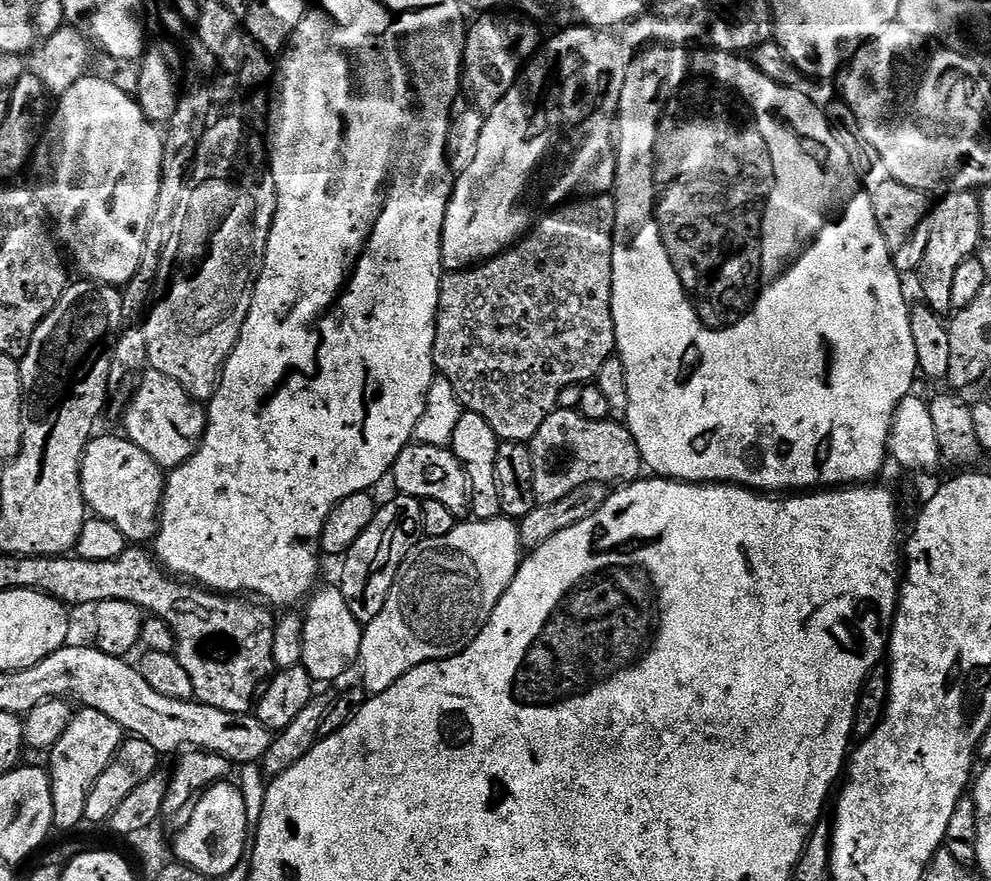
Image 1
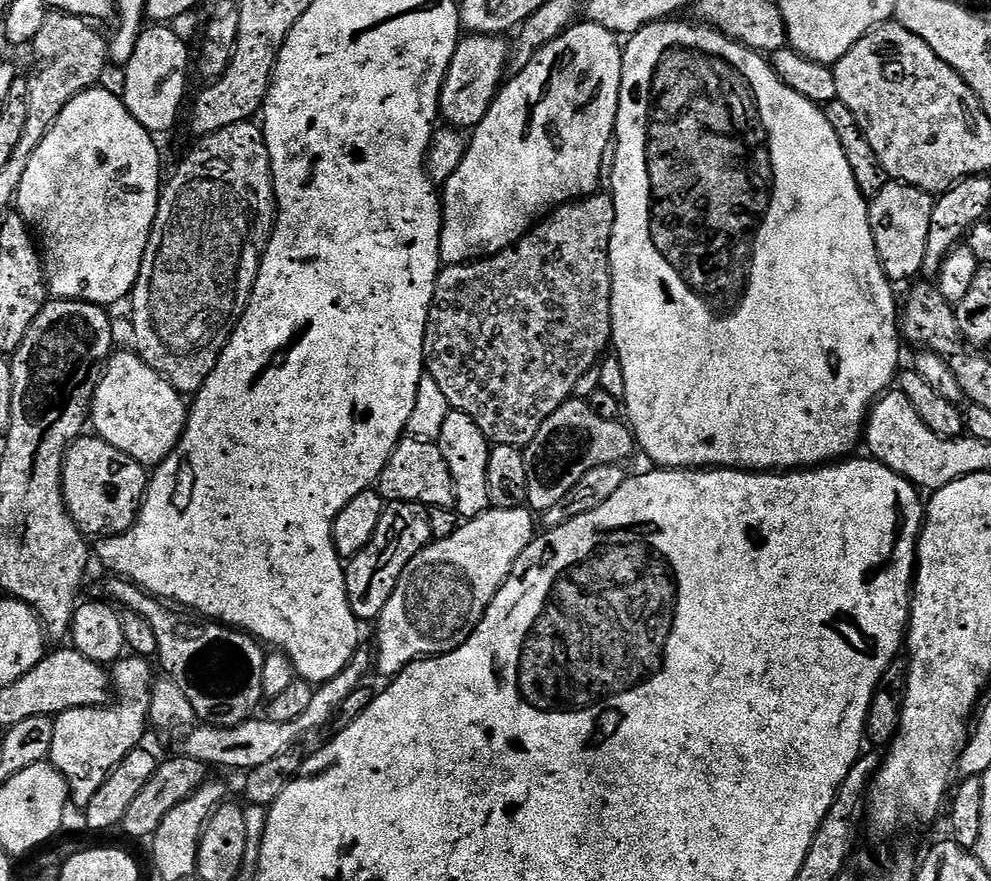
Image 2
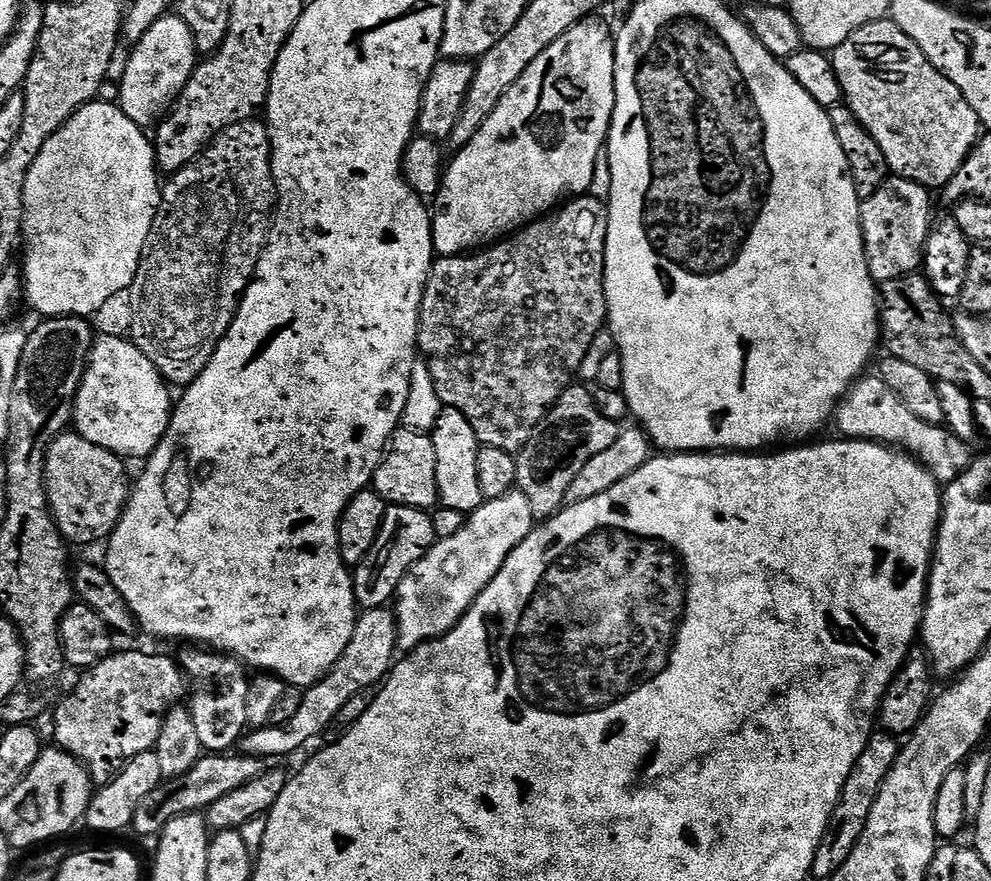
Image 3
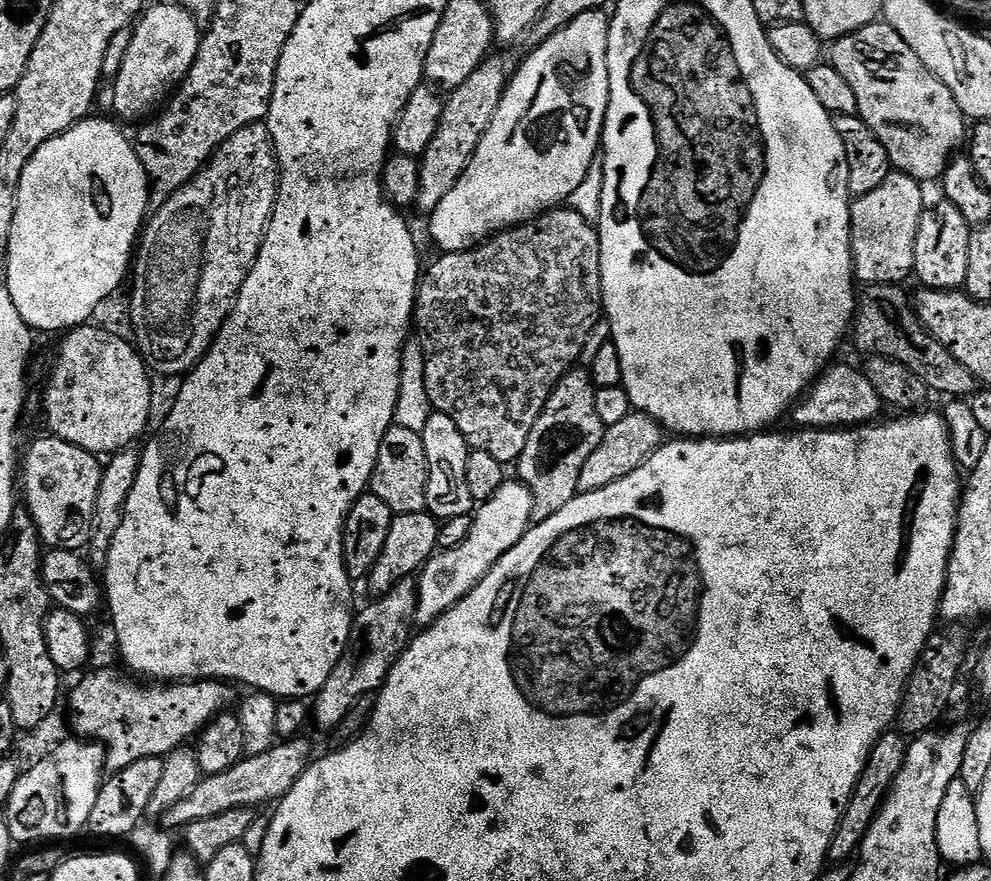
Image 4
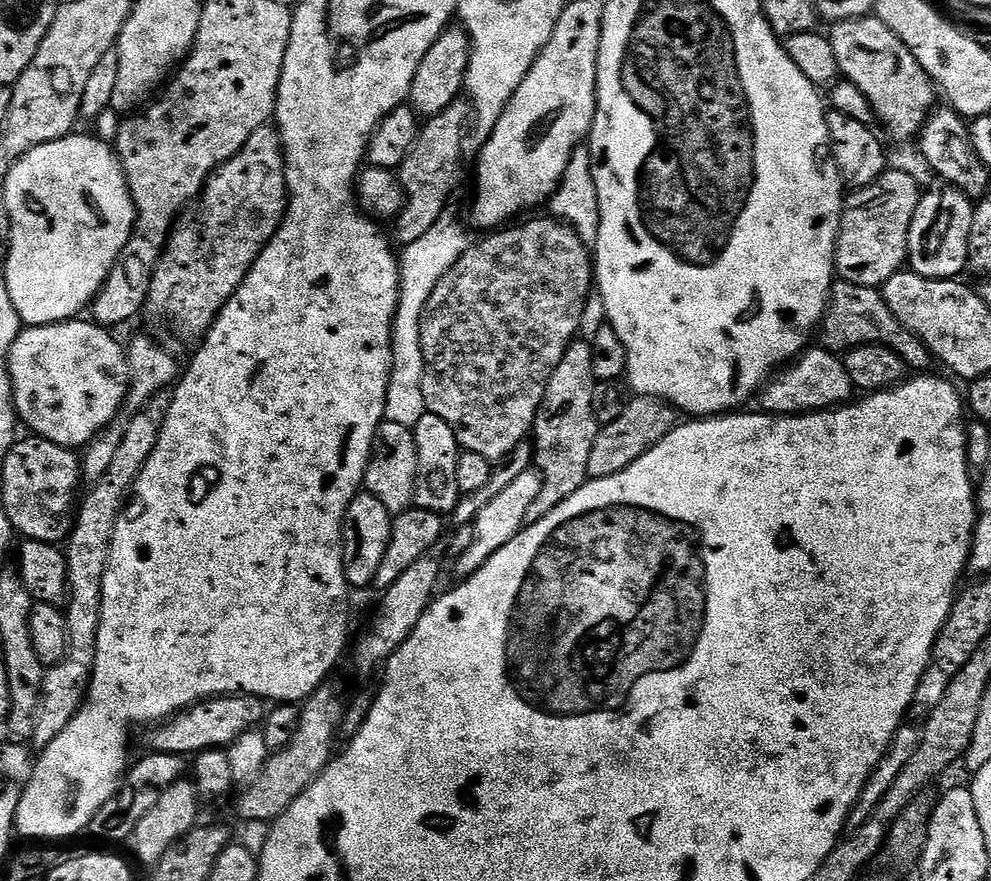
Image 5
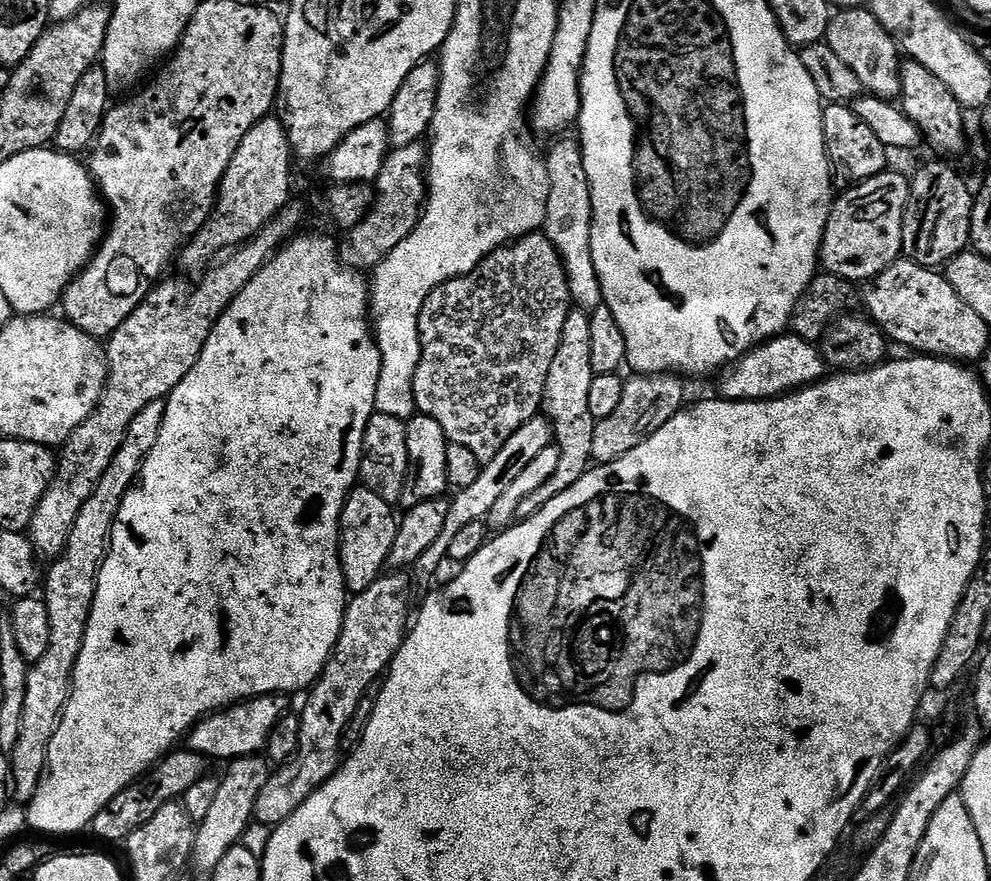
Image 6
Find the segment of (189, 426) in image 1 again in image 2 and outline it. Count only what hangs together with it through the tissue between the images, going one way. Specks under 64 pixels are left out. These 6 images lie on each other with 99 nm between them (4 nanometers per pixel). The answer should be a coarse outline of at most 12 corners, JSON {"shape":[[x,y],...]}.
{"shape":[[113,351],[90,424],[155,466],[189,405],[135,351]]}

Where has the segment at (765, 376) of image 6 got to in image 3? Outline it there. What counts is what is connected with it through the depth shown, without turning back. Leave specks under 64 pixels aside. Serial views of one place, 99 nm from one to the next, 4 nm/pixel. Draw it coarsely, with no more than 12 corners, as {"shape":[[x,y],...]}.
{"shape":[[871,374],[836,409],[841,437],[903,450],[953,484],[970,444],[922,422]]}

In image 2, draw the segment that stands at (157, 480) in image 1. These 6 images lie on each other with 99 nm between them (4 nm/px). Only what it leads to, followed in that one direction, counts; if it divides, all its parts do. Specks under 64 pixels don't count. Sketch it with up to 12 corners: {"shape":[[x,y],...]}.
{"shape":[[95,434],[64,455],[66,510],[85,537],[122,536],[149,469]]}

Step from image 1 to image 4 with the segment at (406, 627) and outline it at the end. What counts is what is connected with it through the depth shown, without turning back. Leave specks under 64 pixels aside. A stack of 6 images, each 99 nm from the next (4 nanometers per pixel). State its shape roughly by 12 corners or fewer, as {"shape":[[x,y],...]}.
{"shape":[[505,482],[466,542],[416,580],[417,625],[446,615],[527,534],[532,495]]}

